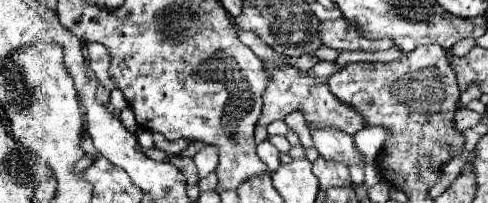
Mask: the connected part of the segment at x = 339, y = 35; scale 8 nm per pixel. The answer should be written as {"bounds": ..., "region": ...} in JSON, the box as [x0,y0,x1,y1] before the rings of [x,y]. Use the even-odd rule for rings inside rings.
{"bounds":[320,20,392,50],"region":[[[346,20],[320,22],[320,40],[324,46],[334,50],[388,50],[392,44],[388,40],[364,40],[356,28],[348,28]]]}

